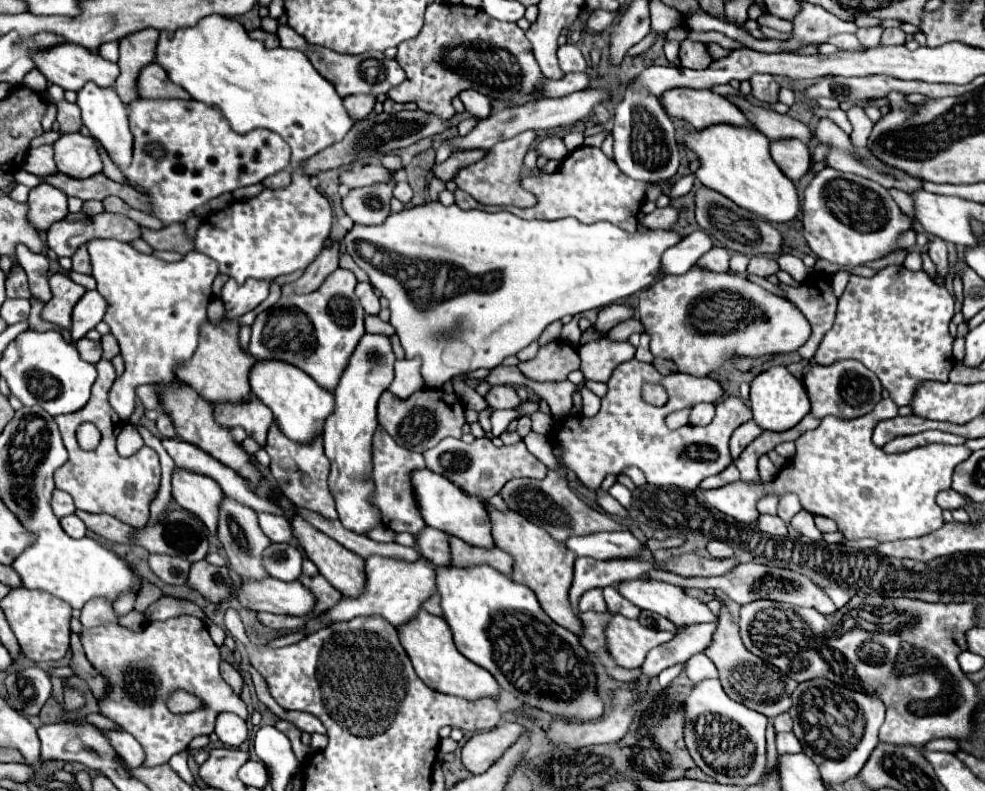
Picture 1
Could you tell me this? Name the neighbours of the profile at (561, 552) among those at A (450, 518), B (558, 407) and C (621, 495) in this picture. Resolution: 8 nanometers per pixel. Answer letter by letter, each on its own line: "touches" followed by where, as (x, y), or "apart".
A: touches (491, 523)
B: apart
C: apart

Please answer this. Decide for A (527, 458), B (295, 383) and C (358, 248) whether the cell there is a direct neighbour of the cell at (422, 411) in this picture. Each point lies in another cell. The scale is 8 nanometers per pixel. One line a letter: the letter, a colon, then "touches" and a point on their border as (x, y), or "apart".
A: touches (439, 442)
B: apart
C: touches (433, 388)

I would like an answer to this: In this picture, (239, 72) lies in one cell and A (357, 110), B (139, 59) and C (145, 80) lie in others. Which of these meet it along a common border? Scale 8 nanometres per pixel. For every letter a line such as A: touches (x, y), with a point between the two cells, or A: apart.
A: touches (347, 111)
B: touches (155, 46)
C: touches (171, 79)

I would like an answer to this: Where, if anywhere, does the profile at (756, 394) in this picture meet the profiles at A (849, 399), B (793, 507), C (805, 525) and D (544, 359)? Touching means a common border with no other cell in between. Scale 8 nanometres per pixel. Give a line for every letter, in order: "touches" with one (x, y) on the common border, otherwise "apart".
A: touches (806, 393)
B: apart
C: apart
D: apart

